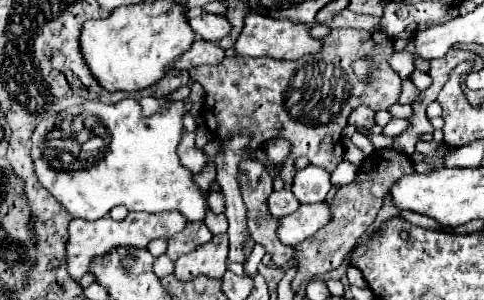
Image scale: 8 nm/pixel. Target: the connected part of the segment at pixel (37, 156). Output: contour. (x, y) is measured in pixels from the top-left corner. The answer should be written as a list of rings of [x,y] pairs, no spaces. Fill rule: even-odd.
[[[129,97],[115,105],[105,105],[97,101],[87,101],[85,105],[77,105],[55,113],[43,119],[33,131],[33,149],[31,157],[35,161],[35,173],[43,187],[55,195],[73,217],[81,217],[87,221],[95,221],[105,217],[115,205],[125,205],[129,211],[143,213],[161,213],[161,211],[177,211],[187,221],[205,221],[207,201],[199,185],[193,181],[193,171],[187,171],[179,163],[177,145],[183,135],[183,101],[171,101],[167,109],[145,117],[141,113],[141,105],[137,99]],[[57,145],[65,145],[65,149],[57,151]]]

